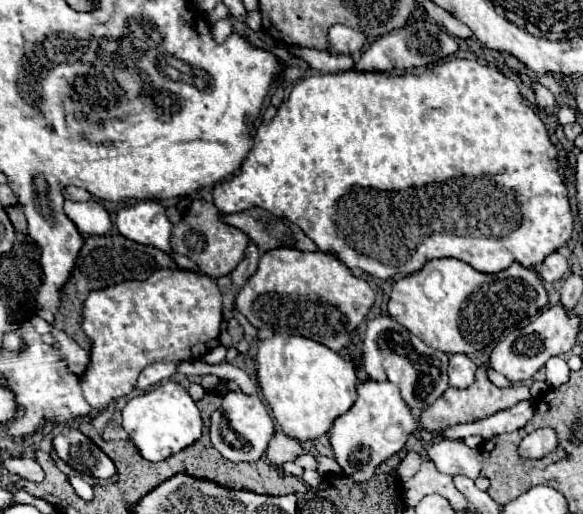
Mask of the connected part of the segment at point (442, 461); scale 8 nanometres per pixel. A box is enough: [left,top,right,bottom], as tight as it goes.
[426,439,482,479]

